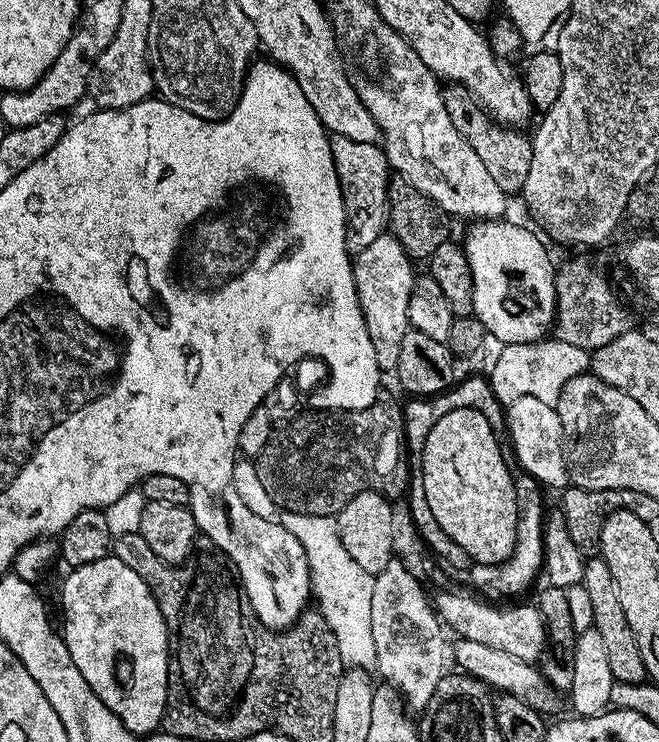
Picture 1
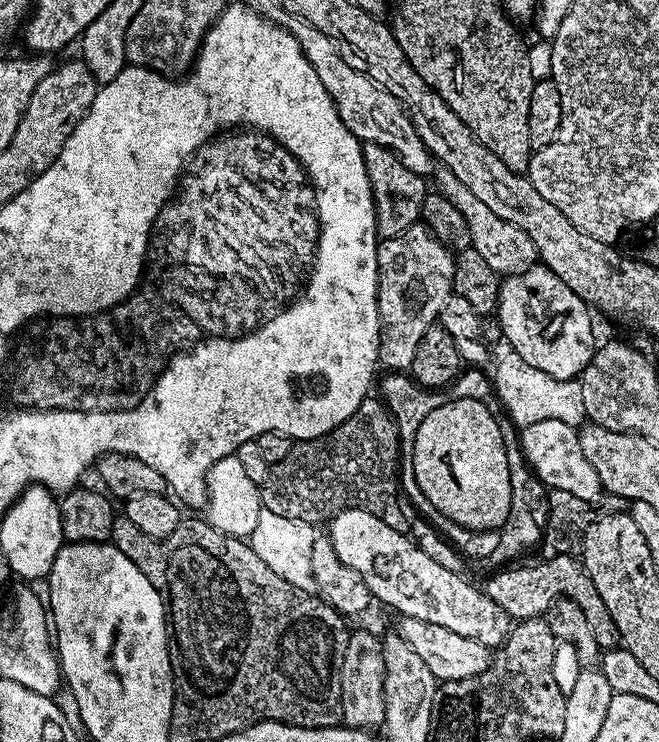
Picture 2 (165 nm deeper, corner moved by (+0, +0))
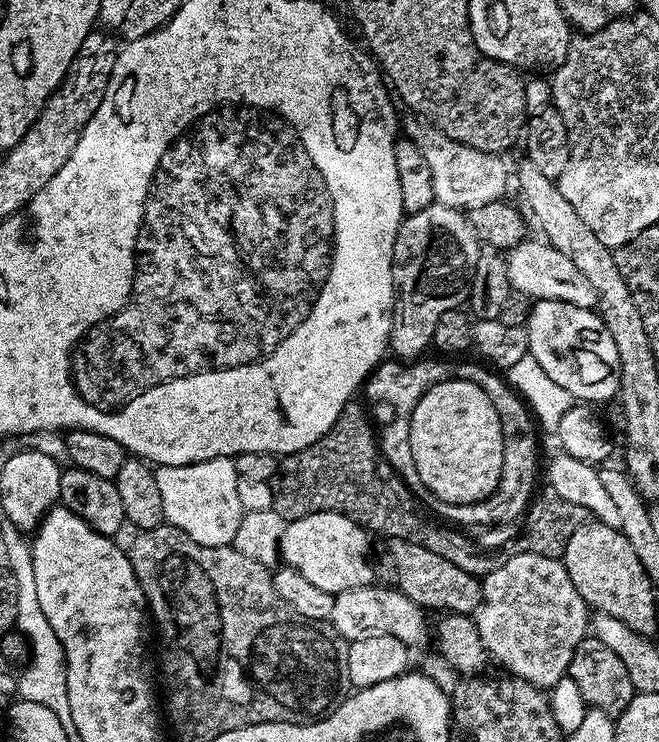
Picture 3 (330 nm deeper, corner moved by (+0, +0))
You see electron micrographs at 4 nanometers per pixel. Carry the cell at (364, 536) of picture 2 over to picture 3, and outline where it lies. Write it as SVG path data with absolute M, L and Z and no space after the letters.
M319 512L291 521L284 529L278 552L282 560L284 556L287 567L298 570L320 590L335 594L348 588L361 588L377 579L368 561L368 539L368 529L358 522L337 512Z

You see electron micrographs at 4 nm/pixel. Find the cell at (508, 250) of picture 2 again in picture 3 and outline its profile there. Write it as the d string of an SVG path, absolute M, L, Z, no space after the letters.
M526 238L520 244L507 249L508 277L513 289L525 292L533 301L561 300L574 306L595 309L598 301L594 294L594 286L590 286L586 274L582 274L582 270L578 270L578 266L574 266L574 262L566 258L566 254L562 254L543 239L540 240Z

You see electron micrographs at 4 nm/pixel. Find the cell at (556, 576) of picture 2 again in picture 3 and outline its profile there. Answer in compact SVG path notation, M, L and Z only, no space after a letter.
M389 539L387 544L388 560L396 571L394 586L419 608L444 608L440 610L448 614L472 614L480 607L482 584L477 577L471 576L461 567L454 566L449 559L426 550L426 546L421 544L393 539Z

